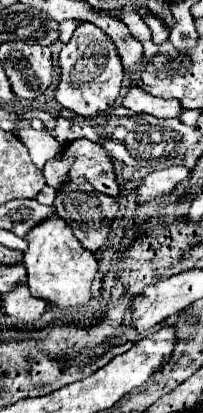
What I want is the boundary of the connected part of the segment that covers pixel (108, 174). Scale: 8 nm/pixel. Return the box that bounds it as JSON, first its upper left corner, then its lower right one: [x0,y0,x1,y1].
[63,138,121,198]

